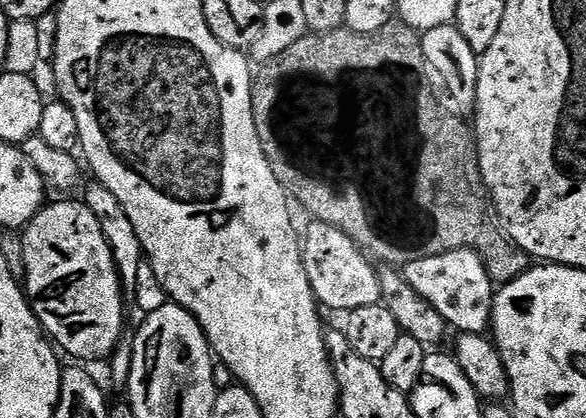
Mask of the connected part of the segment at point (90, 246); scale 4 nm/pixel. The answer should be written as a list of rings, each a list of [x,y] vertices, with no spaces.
[[[59,198],[56,204],[44,206],[21,235],[25,246],[25,291],[43,331],[75,359],[72,361],[106,361],[125,336],[125,297],[109,242],[105,242],[93,210],[82,199]]]

